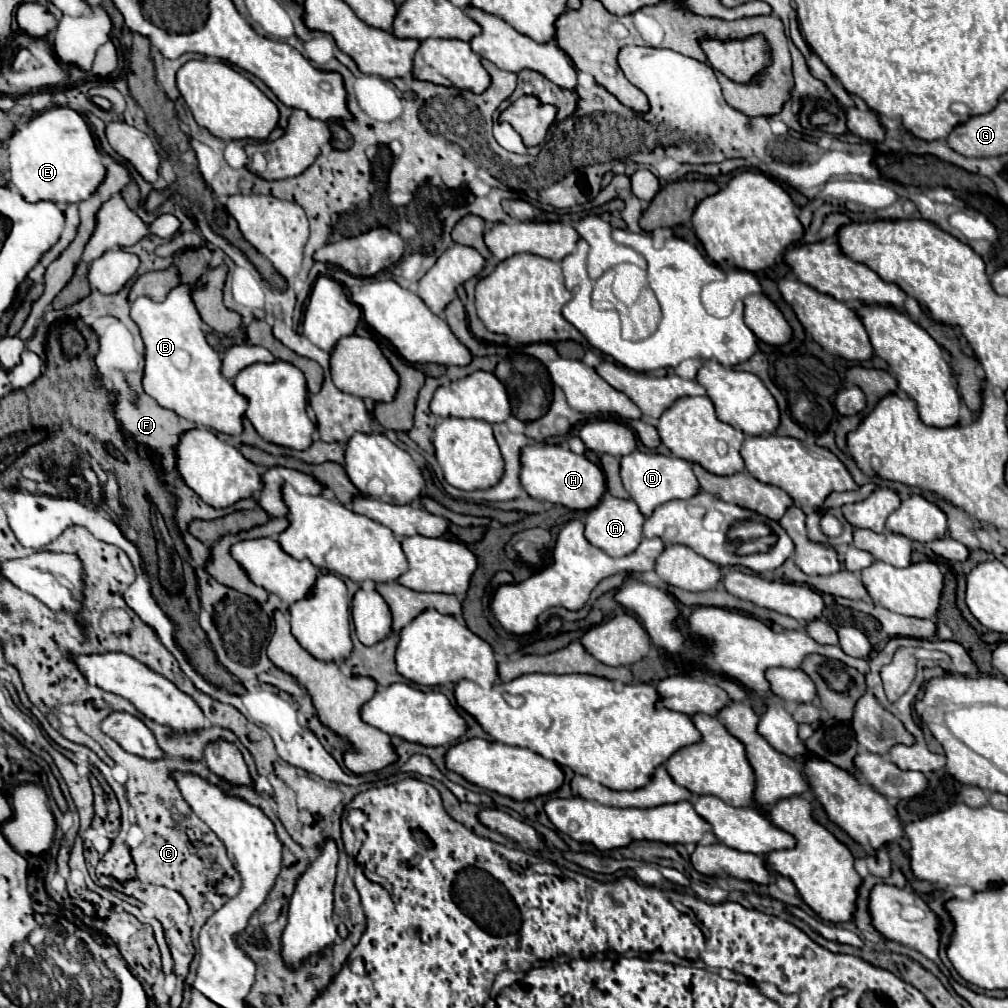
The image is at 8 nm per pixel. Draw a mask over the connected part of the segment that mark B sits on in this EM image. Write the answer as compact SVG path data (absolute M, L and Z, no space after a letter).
M180 285L168 293L164 301L152 301L148 297L138 297L132 303L130 317L138 325L142 339L144 339L144 377L142 377L142 387L144 391L156 399L156 403L164 409L170 409L196 425L204 425L212 431L220 431L226 435L238 435L242 433L242 415L246 411L246 399L234 389L234 385L222 377L220 373L220 357L218 353L206 343L206 337L202 333L202 319L190 299L190 289L188 285Z

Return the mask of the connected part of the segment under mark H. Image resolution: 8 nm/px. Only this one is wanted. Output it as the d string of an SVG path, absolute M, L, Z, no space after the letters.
M532 443L520 449L520 485L530 497L548 503L562 503L568 509L590 509L598 505L606 489L600 467L596 467L584 455L576 455L570 449L546 443Z

